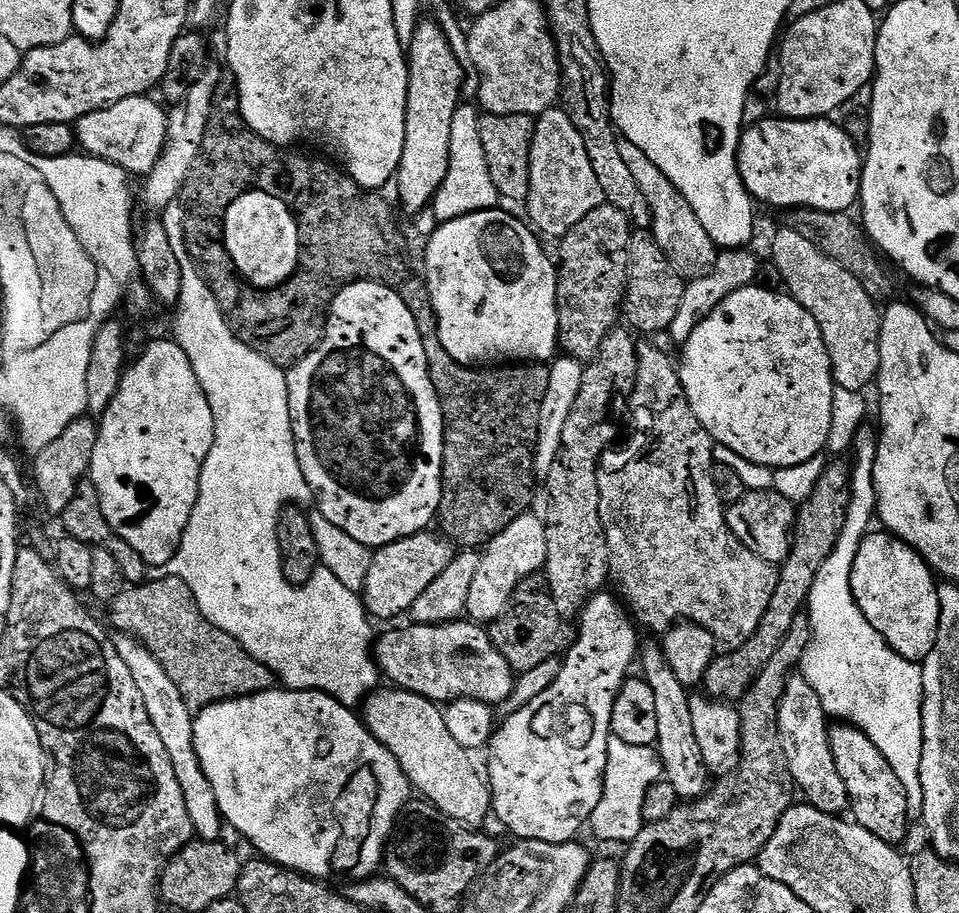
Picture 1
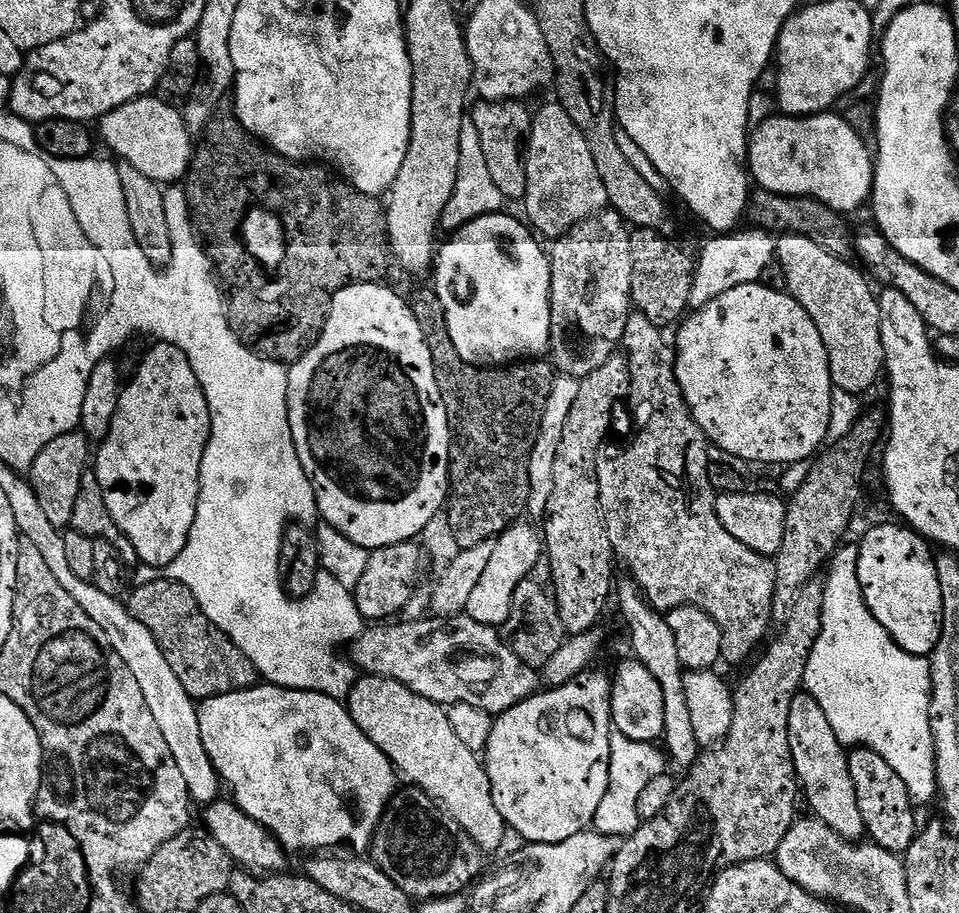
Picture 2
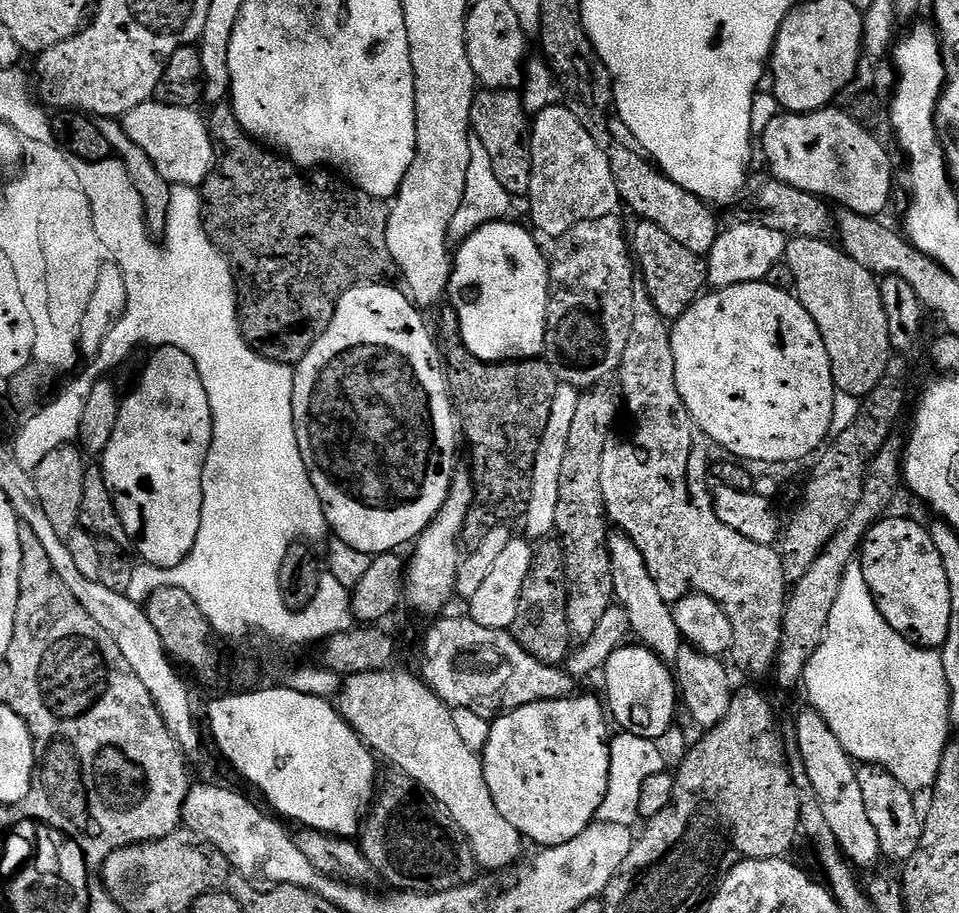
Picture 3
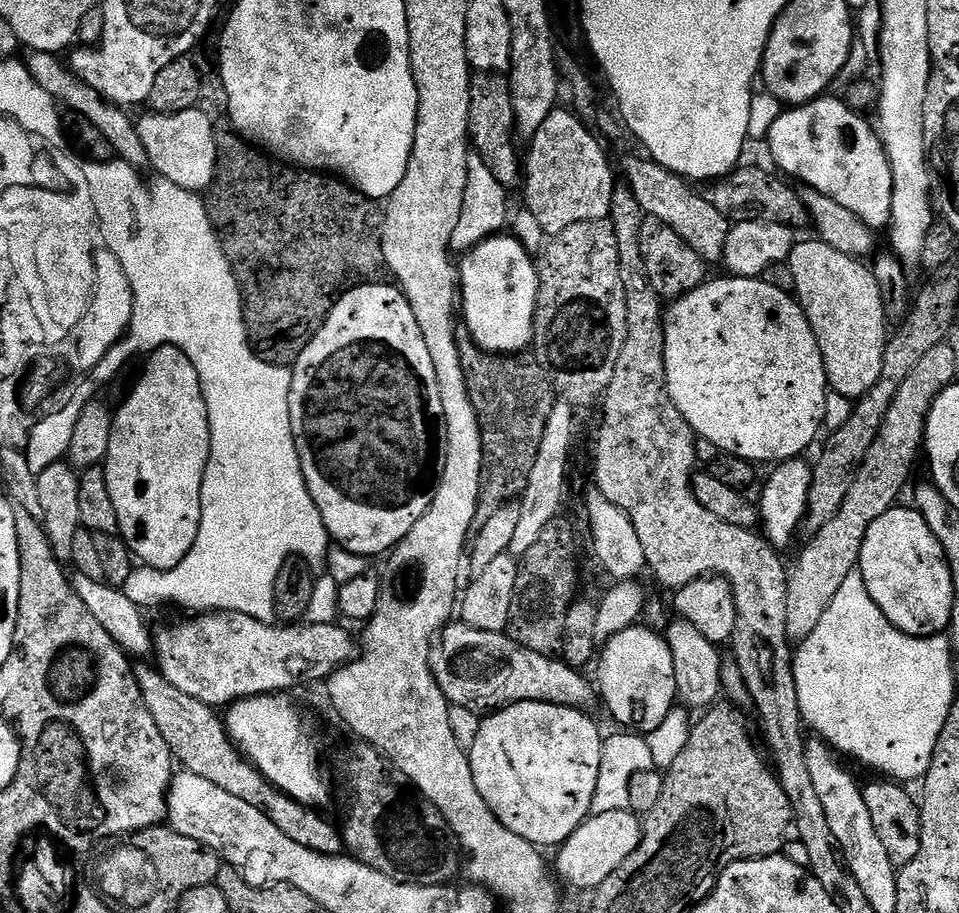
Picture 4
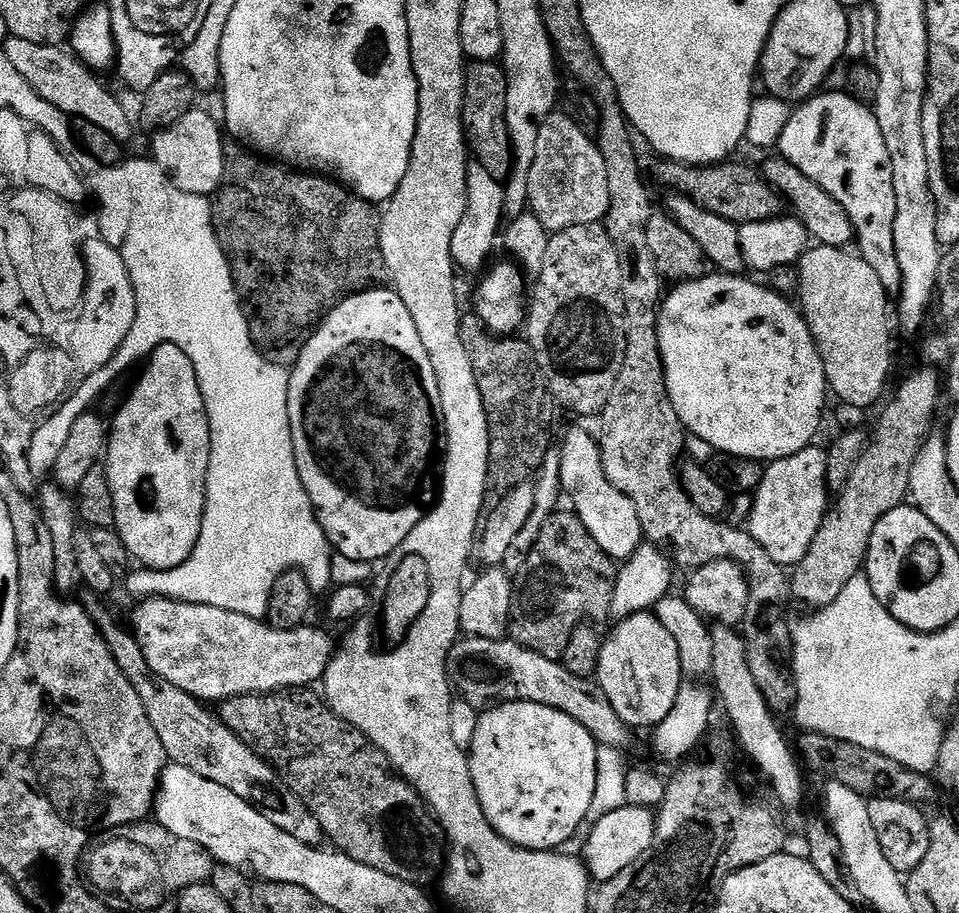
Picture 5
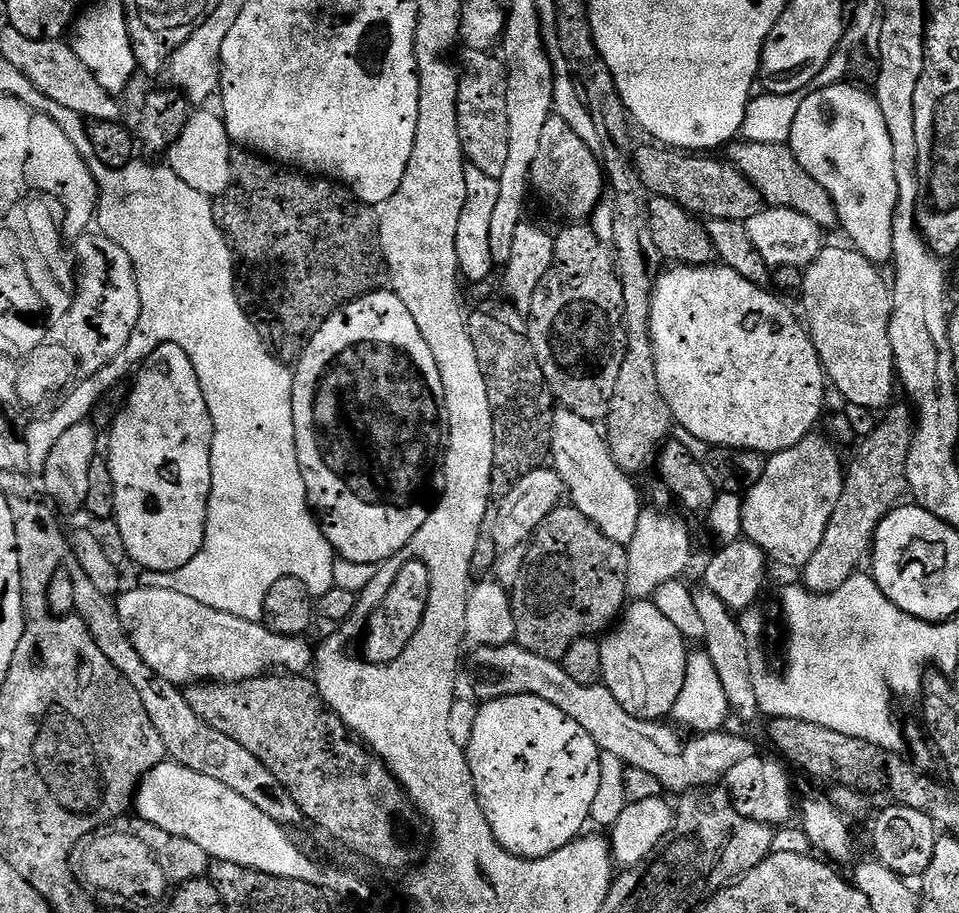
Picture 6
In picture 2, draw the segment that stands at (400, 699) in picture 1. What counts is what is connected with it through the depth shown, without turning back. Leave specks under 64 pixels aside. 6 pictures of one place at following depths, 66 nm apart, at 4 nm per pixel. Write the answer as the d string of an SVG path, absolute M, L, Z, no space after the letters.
M364 674L348 693L346 707L362 734L366 734L366 738L370 738L370 742L374 742L374 746L378 746L378 750L386 754L397 773L428 793L428 797L436 805L446 810L452 820L460 824L462 831L470 834L481 852L491 854L503 846L506 825L502 814L498 814L498 806L494 806L492 801L492 787L486 782L486 769L477 753L470 752L458 742L458 734L454 734L450 718L442 711L441 705L430 702L430 698L422 698L422 694L414 694L414 690L402 686L402 682Z

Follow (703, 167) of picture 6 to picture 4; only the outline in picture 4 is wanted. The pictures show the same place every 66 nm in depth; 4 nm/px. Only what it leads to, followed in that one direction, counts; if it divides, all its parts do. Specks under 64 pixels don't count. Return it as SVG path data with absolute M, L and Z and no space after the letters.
M737 167L736 171L727 178L713 183L709 187L712 189L707 189L706 195L714 210L718 210L732 222L753 220L763 224L786 226L793 230L809 227L810 217L806 206L802 202L799 191L795 187L792 189L793 185L787 179L779 175L771 176L764 168L744 167Z

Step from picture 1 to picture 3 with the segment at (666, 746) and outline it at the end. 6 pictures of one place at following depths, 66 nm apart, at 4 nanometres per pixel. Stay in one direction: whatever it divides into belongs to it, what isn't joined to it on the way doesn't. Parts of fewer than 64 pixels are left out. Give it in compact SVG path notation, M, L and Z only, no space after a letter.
M623 534L609 535L608 554L610 574L614 574L614 590L616 591L614 600L626 612L631 635L661 660L676 661L682 647L682 637L672 617L669 601L664 600L658 594L658 586L654 586L654 580L650 578L646 570L642 554L634 546L630 537Z

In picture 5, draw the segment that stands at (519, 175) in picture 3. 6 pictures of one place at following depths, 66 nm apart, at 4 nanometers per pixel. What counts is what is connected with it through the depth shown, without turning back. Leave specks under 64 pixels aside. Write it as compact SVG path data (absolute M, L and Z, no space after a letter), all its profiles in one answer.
M476 62L471 65L464 85L462 119L471 155L486 166L492 177L507 181L512 173L512 143L506 126L506 74L499 63Z

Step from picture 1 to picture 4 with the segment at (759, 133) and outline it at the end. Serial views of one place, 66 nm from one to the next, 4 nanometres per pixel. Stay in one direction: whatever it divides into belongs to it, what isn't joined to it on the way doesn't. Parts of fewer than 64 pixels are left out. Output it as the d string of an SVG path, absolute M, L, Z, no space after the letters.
M821 98L808 104L789 107L781 111L778 122L770 128L766 147L772 151L772 160L781 168L779 171L793 181L801 180L801 185L834 198L838 206L850 210L869 230L887 229L892 223L892 175L890 162L884 153L877 129L867 124L861 113L849 108L840 98Z

